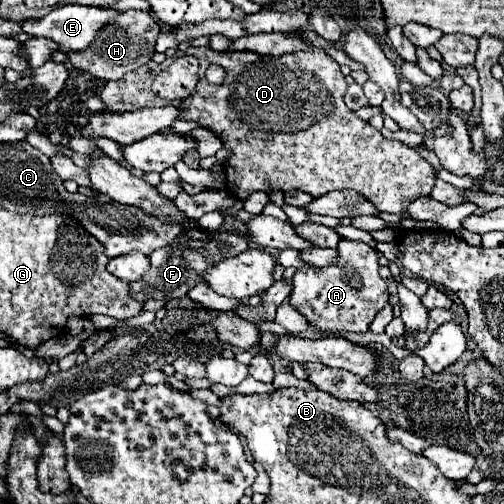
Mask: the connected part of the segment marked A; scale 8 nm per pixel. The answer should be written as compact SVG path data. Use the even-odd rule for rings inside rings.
M340 240L338 244L338 264L330 268L306 266L296 272L292 278L292 294L288 298L302 316L318 330L336 334L336 332L368 332L370 322L376 312L388 302L386 282L378 274L376 250L352 240Z

